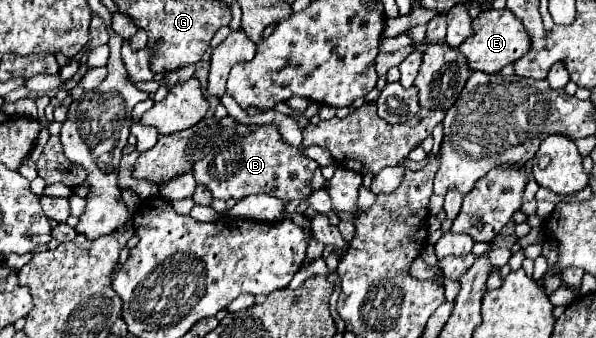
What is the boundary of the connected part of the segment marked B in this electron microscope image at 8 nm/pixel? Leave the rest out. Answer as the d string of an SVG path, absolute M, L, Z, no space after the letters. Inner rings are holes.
M266 124L252 130L248 136L238 136L236 144L222 148L222 152L210 152L198 164L194 164L194 176L198 184L206 184L218 200L242 200L250 194L272 194L280 200L306 200L312 194L310 182L318 164L306 158L298 148L286 144L278 132L278 126Z

